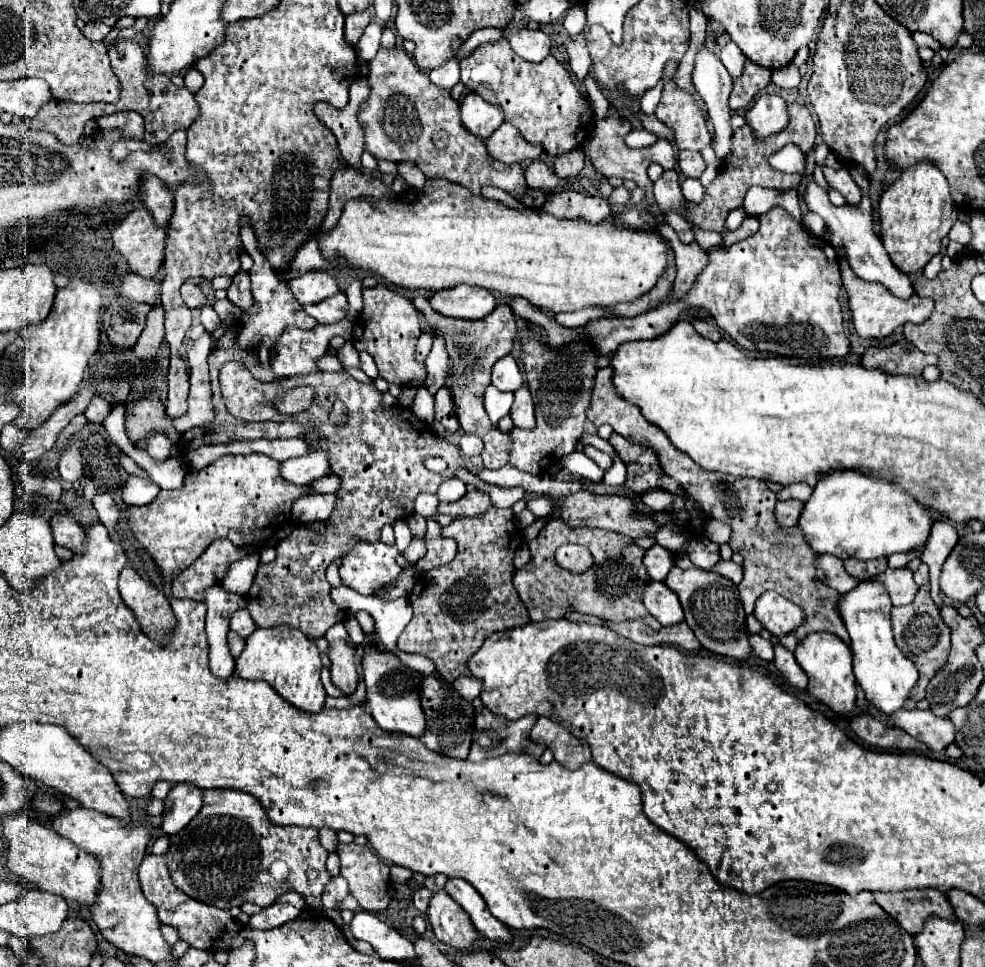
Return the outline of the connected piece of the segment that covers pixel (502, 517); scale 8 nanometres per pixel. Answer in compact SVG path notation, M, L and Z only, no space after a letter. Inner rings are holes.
M490 507L482 517L458 517L448 527L444 527L444 537L452 537L458 543L458 553L452 563L436 567L416 581L410 593L410 605L414 609L412 621L406 625L398 637L398 649L404 653L418 653L434 661L440 675L452 683L462 675L472 675L468 669L468 659L480 649L486 637L492 633L502 633L508 629L522 627L530 621L524 603L520 601L514 585L514 553L522 545L522 531L510 509Z

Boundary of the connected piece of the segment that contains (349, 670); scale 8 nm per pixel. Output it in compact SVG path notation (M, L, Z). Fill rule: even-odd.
M340 639L340 641L334 641L328 645L328 657L330 657L332 683L338 689L342 689L346 695L352 695L356 691L356 683L358 683L354 649L344 639Z

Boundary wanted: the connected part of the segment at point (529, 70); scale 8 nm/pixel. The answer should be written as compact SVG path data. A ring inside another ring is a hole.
M506 39L478 47L470 57L460 61L460 83L484 101L504 109L504 121L512 123L528 143L542 145L544 153L556 157L580 147L594 129L594 111L590 101L580 93L562 63L548 55L540 63L520 59Z

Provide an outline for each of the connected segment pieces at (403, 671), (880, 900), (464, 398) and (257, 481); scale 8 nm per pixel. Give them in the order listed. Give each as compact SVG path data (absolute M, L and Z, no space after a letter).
M368 611L356 613L358 623L362 625L364 633L368 633L368 649L364 651L362 669L364 669L364 681L368 687L366 695L366 709L376 719L376 723L384 731L396 731L410 737L420 737L426 729L426 717L420 705L420 685L422 685L422 673L406 667L398 655L386 649L376 649L380 645L380 639L376 635L376 623Z
M936 889L874 893L874 899L890 917L894 917L910 933L912 939L916 937L916 933L920 933L928 917L956 921L950 901L944 893Z
M416 297L414 299L416 309L424 315L426 323L432 327L434 335L442 335L446 339L446 351L452 359L452 375L446 377L444 387L448 387L452 401L454 401L454 411L460 417L460 427L464 433L478 435L484 442L484 449L481 453L483 464L486 469L496 469L502 467L509 461L509 453L512 449L512 439L510 433L502 433L497 427L492 427L486 409L484 409L483 394L486 387L491 383L492 365L510 353L518 327L516 327L516 317L508 305L496 305L496 309L486 315L484 319L452 319L438 315L432 311L428 299Z
M224 455L210 463L208 467L200 469L196 475L194 471L188 471L184 477L184 485L180 489L170 489L170 491L160 491L158 497L144 507L128 507L126 509L126 519L128 527L134 535L134 539L150 553L154 559L164 583L172 583L174 577L188 569L200 555L202 551L214 541L214 539L230 539L234 545L254 545L256 541L262 541L266 537L272 537L278 527L292 517L292 501L298 499L300 495L306 495L306 487L294 487L288 485L280 477L280 463L260 455Z

